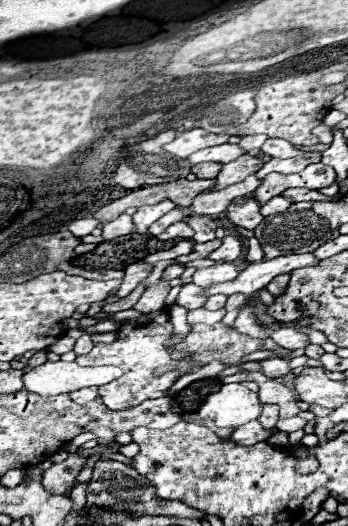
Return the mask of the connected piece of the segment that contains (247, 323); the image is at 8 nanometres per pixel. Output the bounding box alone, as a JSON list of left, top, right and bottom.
[234,302,290,356]

